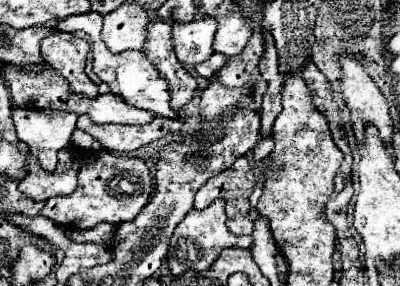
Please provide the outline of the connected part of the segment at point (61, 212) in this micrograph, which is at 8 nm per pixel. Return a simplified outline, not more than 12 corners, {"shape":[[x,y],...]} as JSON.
{"shape":[[97,151],[41,213],[67,229],[133,221],[151,195],[143,159]]}

